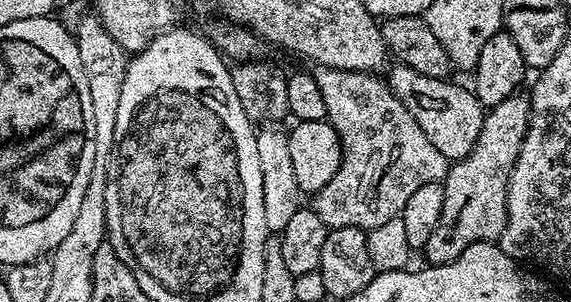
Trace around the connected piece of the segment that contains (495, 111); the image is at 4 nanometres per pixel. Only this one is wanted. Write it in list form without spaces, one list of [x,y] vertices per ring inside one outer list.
[[[516,95],[509,99],[505,99],[497,105],[490,106],[490,108],[484,112],[483,122],[481,123],[481,135],[477,139],[473,151],[469,151],[469,155],[465,159],[454,162],[454,164],[448,168],[447,178],[441,183],[443,190],[445,191],[445,207],[441,207],[441,219],[437,219],[437,227],[433,230],[433,235],[429,235],[429,243],[425,243],[425,247],[421,251],[422,256],[427,256],[427,259],[425,259],[427,265],[448,265],[449,263],[453,263],[453,259],[457,259],[457,255],[461,255],[461,251],[473,247],[473,243],[481,243],[482,241],[489,241],[492,243],[498,242],[499,237],[505,231],[505,227],[507,226],[507,188],[509,187],[509,175],[517,163],[517,155],[521,155],[521,143],[527,134],[530,114],[530,100],[523,95]]]

